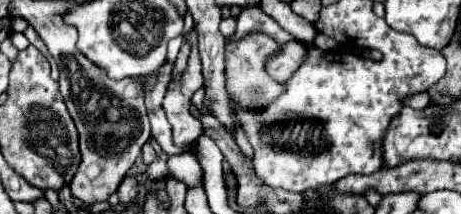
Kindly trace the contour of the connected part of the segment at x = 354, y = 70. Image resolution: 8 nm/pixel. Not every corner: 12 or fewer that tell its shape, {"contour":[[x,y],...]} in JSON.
{"contour":[[395,30],[381,62],[309,46],[237,108],[255,172],[305,192],[385,166],[401,100],[445,74]]}

